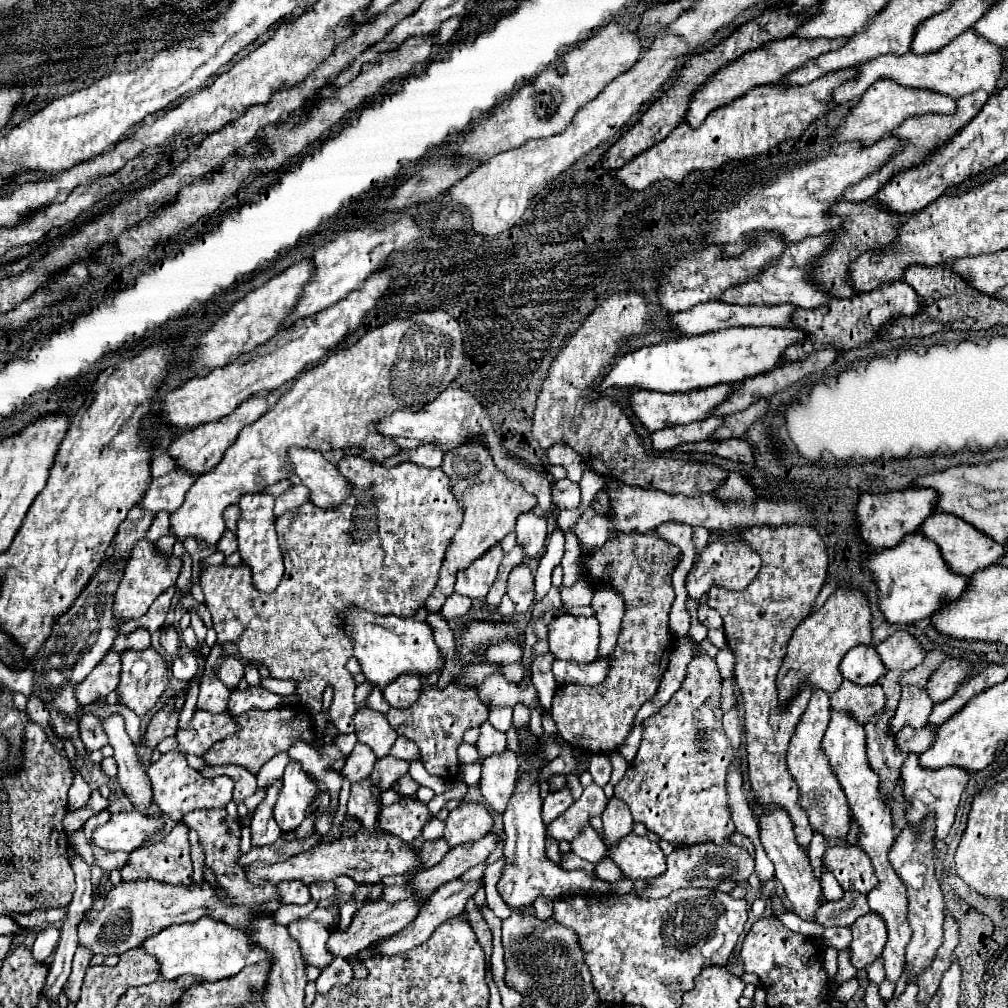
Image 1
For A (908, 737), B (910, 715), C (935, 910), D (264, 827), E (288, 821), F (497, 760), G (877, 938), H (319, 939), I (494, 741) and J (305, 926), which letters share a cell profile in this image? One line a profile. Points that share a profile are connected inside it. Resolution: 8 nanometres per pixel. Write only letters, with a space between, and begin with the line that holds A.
A
B
C
D
E
F
G
H J
I

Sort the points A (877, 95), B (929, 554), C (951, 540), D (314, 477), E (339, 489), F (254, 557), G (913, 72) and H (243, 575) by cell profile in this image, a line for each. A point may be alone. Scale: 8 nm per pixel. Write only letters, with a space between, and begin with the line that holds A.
A
B
C
D E
F
G
H

